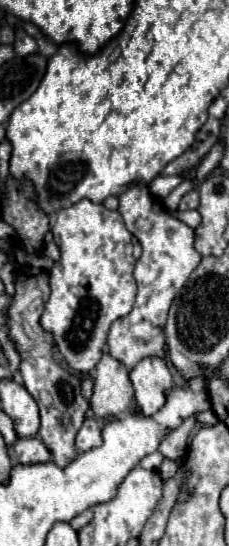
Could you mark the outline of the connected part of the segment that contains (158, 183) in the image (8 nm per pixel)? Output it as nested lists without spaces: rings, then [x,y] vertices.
[[[156,176],[148,188],[152,192],[152,196],[156,196],[158,200],[164,200],[178,184],[182,184],[182,176]]]

